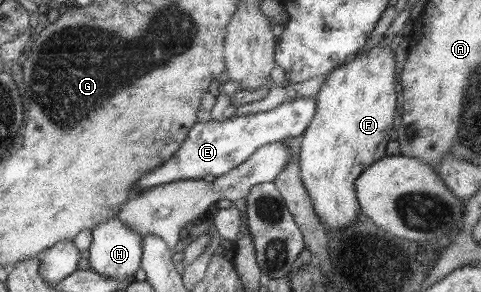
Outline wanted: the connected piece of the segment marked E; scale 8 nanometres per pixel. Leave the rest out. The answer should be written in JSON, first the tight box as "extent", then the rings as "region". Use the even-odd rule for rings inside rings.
{"extent":[135,97,316,193],"region":[[[300,97],[294,98],[293,100],[290,99],[290,101],[284,100],[284,102],[278,104],[272,111],[242,115],[242,117],[232,115],[231,118],[224,119],[223,121],[211,120],[208,122],[197,122],[192,127],[192,130],[189,131],[187,139],[182,143],[180,150],[176,151],[172,158],[164,161],[155,171],[152,171],[150,174],[145,174],[145,177],[137,182],[135,191],[137,191],[136,193],[141,193],[149,188],[178,181],[204,180],[208,175],[213,175],[215,178],[226,176],[230,171],[233,171],[235,167],[238,167],[238,165],[248,160],[258,148],[269,144],[284,142],[289,138],[300,138],[303,135],[303,131],[306,131],[308,125],[310,125],[316,107],[314,97]]]}

